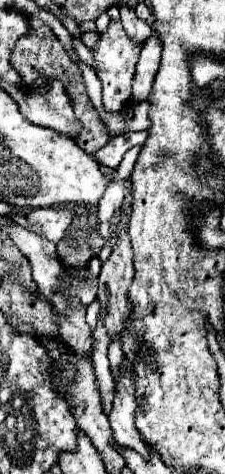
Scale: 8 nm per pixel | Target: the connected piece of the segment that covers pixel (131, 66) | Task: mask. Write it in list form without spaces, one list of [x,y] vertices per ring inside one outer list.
[[[112,20],[110,26],[108,26],[108,32],[100,34],[100,42],[96,44],[96,48],[92,48],[94,60],[98,64],[96,72],[98,72],[98,78],[102,82],[102,100],[104,100],[106,110],[118,112],[128,104],[128,100],[132,96],[132,78],[134,78],[134,70],[136,70],[140,50],[142,50],[142,46],[130,42],[120,20]]]

